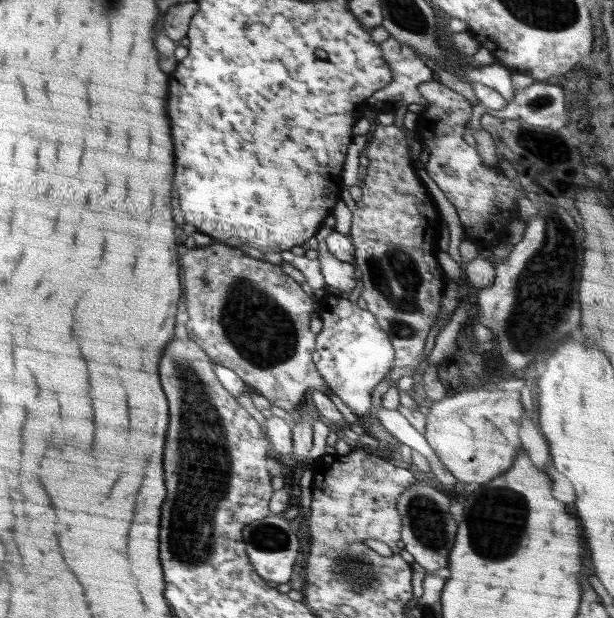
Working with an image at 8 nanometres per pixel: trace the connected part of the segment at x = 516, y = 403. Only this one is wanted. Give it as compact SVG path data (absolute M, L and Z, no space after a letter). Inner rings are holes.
M498 384L458 390L434 402L429 410L424 438L452 475L464 483L488 483L508 471L522 451L520 423L524 407L520 395L502 390Z

